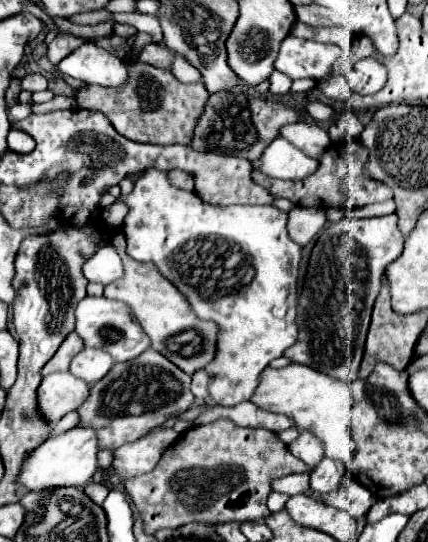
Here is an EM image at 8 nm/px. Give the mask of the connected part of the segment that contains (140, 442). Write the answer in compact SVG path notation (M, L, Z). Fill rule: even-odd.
M173 429L151 431L143 439L137 439L135 443L127 443L127 445L119 447L115 451L113 469L125 479L129 479L131 475L147 473L157 465L163 451L175 439L177 439L177 433L173 433Z

